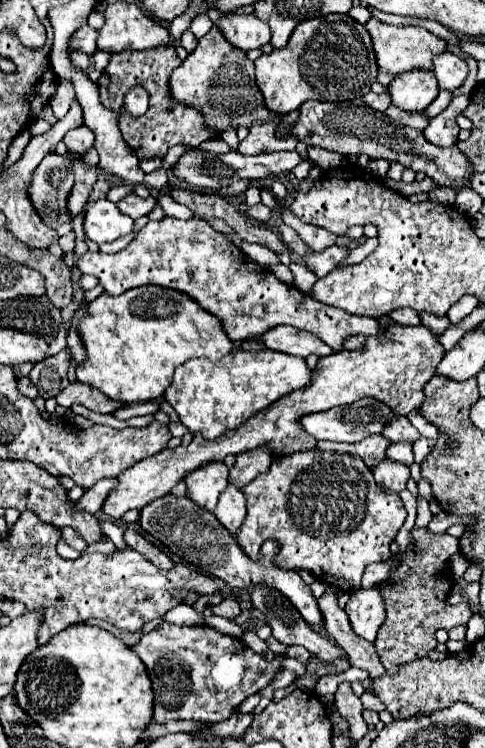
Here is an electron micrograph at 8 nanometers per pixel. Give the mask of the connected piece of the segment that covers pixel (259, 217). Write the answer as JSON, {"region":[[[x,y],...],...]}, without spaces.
{"region":[[[255,204],[255,206],[251,206],[249,208],[249,216],[253,218],[253,220],[257,220],[257,222],[267,222],[269,218],[271,218],[271,210],[265,206],[265,204]]]}

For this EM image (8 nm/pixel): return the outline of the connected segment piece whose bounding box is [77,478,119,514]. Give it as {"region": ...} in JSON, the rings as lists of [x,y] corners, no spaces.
{"region":[[[117,478],[115,480],[99,480],[95,486],[91,486],[77,502],[77,508],[81,510],[87,510],[91,514],[97,514],[103,506],[103,500],[107,500],[109,492],[117,486]]]}

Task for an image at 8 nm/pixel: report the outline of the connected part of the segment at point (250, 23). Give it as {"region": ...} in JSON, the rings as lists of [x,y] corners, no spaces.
{"region":[[[209,10],[207,12],[209,20],[223,30],[223,36],[239,50],[247,52],[253,48],[261,48],[269,42],[271,38],[271,30],[267,28],[267,24],[263,24],[263,20],[259,20],[257,16],[249,14],[249,16],[219,16],[219,12]]]}

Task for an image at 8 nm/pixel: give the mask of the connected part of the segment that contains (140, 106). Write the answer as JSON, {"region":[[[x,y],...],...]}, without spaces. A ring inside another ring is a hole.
{"region":[[[142,85],[131,88],[131,92],[124,98],[124,109],[131,116],[143,116],[147,112],[149,100],[147,100],[147,91]]]}

